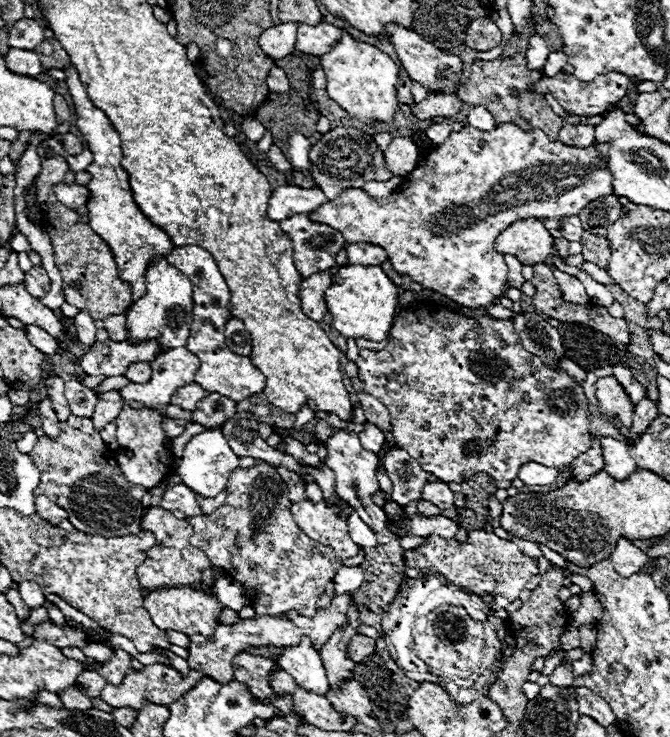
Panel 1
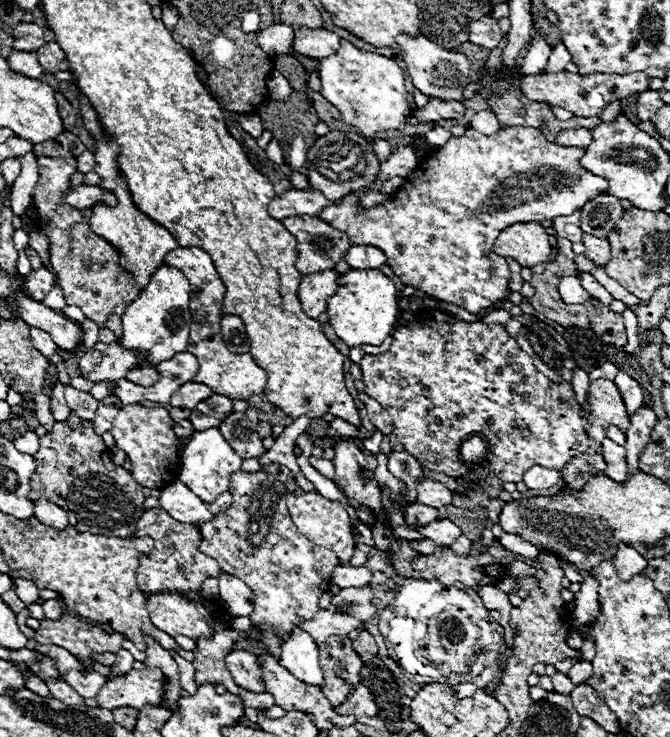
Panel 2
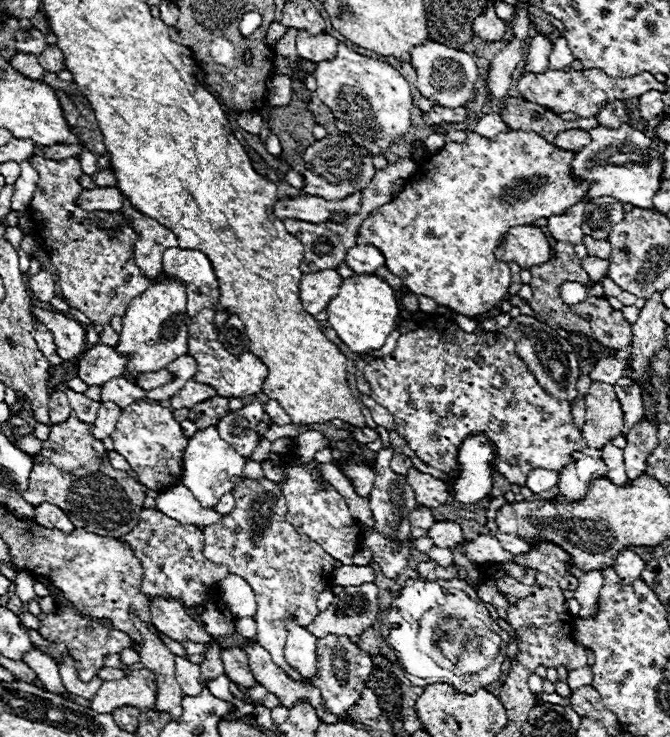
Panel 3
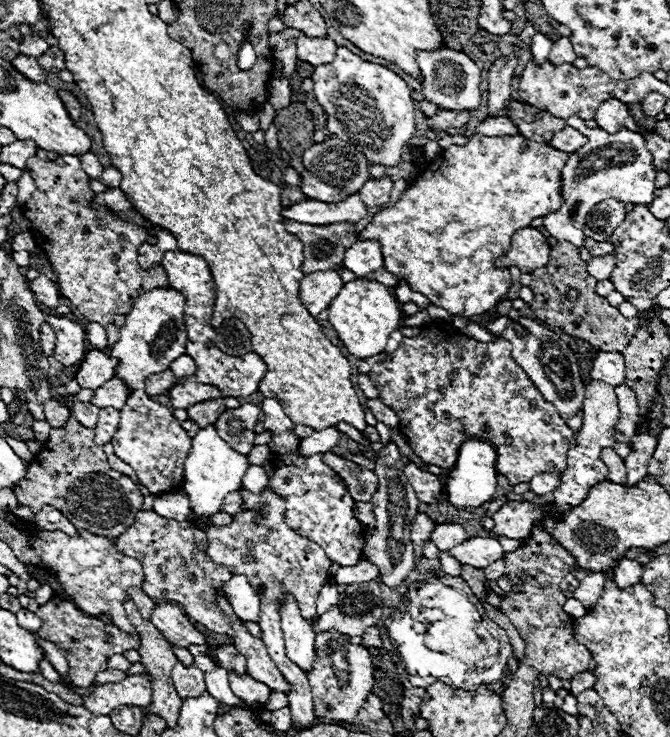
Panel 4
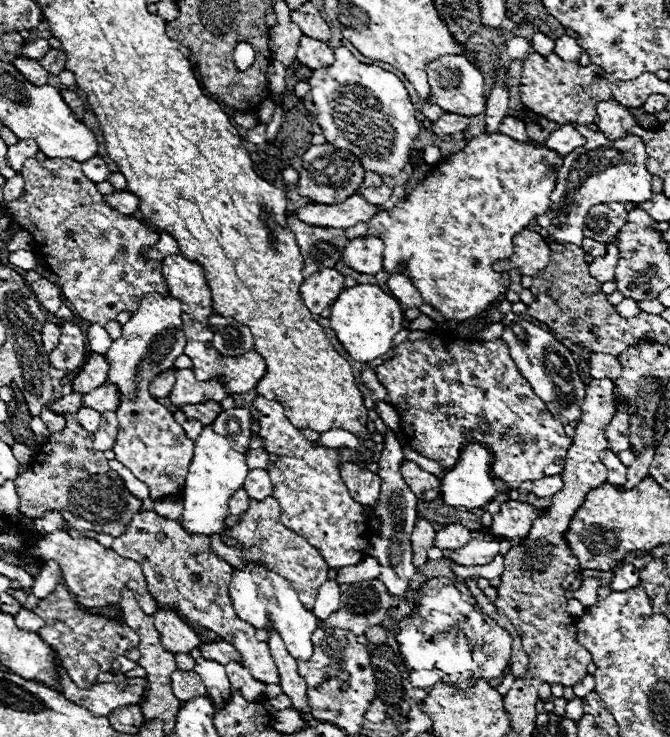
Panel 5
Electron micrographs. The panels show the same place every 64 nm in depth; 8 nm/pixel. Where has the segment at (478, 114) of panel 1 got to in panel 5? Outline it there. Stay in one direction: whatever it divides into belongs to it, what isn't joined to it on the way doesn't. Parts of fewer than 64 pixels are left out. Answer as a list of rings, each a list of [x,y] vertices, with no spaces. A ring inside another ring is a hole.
[[[506,116],[506,120],[500,124],[498,128],[500,134],[506,134],[506,136],[512,136],[516,140],[530,140],[524,132],[524,124],[520,124],[520,120],[512,118],[512,116]]]

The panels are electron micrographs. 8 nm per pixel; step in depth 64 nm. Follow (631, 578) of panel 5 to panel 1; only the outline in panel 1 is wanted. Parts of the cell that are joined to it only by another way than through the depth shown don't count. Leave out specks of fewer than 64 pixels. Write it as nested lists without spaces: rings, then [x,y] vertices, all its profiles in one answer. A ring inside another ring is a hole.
[[[620,538],[616,548],[610,554],[610,560],[612,560],[616,572],[620,572],[624,576],[632,576],[632,574],[638,574],[640,566],[646,564],[650,558],[638,546],[634,546],[632,540]]]

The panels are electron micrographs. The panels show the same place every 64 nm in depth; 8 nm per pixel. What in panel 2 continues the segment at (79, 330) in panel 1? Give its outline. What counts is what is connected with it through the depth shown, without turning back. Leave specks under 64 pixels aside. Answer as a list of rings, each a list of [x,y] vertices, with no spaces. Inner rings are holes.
[[[84,318],[82,322],[80,322],[80,326],[82,326],[82,344],[86,346],[86,348],[92,348],[96,342],[98,342],[98,330],[100,330],[100,326],[96,326],[92,320],[88,320],[88,318]]]

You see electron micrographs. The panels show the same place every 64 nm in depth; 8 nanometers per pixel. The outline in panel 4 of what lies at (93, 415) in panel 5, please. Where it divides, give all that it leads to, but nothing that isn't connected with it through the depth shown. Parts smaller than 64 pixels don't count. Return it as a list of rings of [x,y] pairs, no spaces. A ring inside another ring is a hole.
[[[72,402],[70,406],[72,414],[76,420],[80,420],[80,424],[88,426],[88,428],[96,428],[98,422],[98,408],[92,402]]]

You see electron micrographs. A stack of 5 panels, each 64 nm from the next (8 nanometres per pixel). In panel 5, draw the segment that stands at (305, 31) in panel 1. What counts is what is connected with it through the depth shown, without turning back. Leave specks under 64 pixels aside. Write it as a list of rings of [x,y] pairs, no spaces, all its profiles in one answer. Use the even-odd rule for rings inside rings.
[[[308,36],[300,38],[296,60],[308,66],[310,70],[330,66],[334,62],[334,48],[322,40],[314,40]]]

